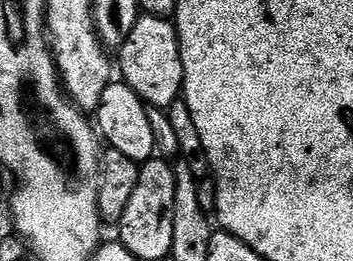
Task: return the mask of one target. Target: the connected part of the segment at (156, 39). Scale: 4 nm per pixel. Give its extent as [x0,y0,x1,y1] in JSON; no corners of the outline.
[115,17,185,111]

